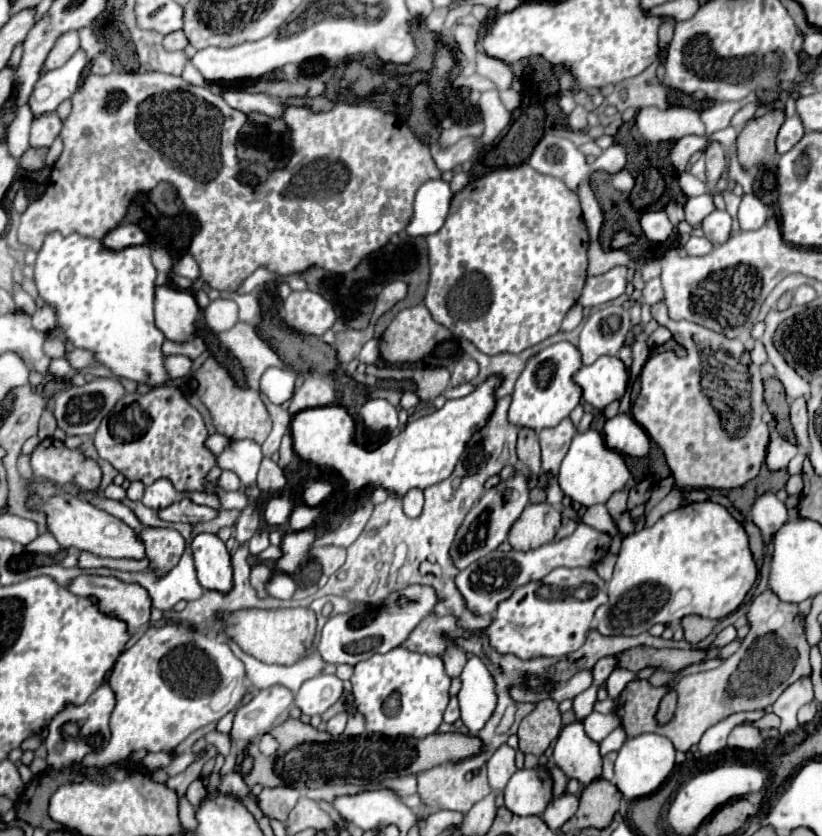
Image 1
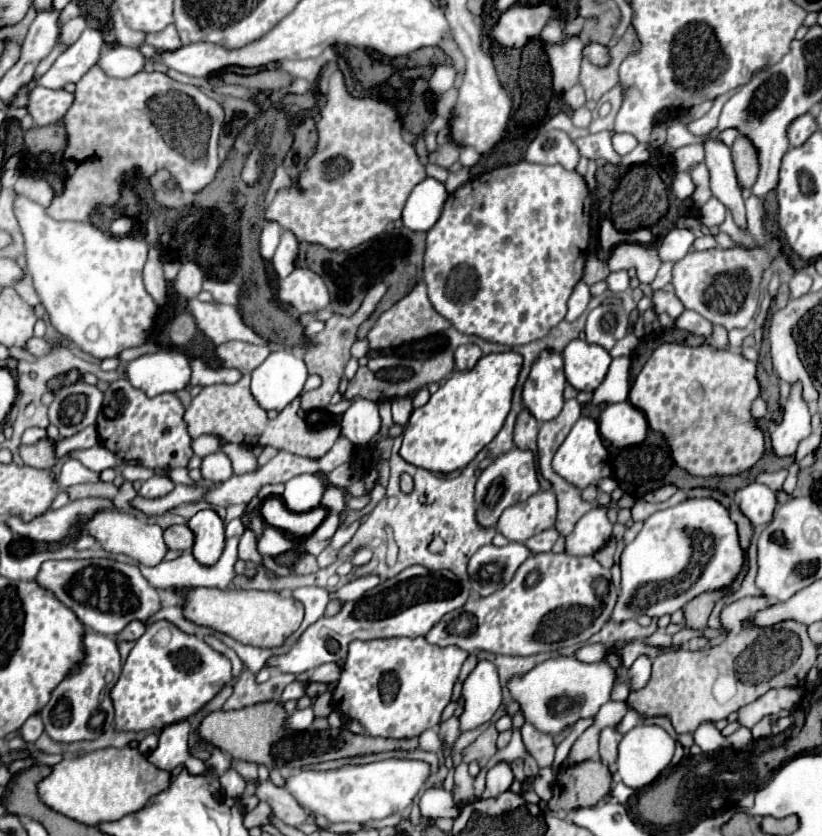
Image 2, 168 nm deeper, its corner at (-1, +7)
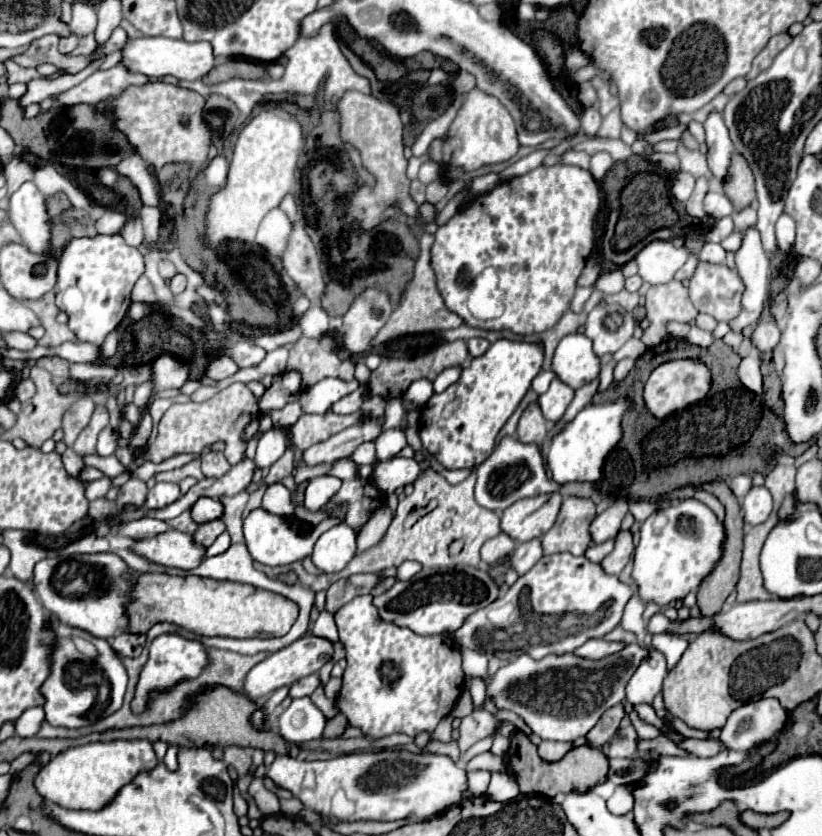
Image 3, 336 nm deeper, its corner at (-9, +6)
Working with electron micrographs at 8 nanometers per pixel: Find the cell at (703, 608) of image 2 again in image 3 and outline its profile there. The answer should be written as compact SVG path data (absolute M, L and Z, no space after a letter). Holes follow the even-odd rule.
M715 481L715 483L707 483L703 485L705 491L711 491L723 505L725 505L725 531L727 531L727 541L725 541L725 553L719 561L719 565L715 567L715 571L701 583L699 593L697 593L697 607L701 613L705 613L705 617L713 617L713 613L719 613L723 609L725 599L729 597L729 593L737 587L739 581L739 565L741 565L741 553L743 553L743 517L741 517L741 507L737 503L737 497L733 495L733 491L729 489L729 485L725 481Z

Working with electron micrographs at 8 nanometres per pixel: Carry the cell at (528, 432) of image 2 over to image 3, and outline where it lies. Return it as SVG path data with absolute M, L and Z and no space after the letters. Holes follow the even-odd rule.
M531 403L519 419L517 439L521 443L535 443L535 445L541 447L543 441L545 441L547 429L549 429L549 421L543 417L541 407L537 403Z

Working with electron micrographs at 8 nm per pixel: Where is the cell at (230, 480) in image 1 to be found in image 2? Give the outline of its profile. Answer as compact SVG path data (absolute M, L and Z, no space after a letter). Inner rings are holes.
M215 452L215 454L205 456L201 462L201 476L207 480L213 480L217 484L229 480L229 476L233 476L231 460L223 452Z

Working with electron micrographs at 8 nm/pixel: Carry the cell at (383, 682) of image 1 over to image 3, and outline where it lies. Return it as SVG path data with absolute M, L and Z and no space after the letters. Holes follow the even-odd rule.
M361 595L335 613L339 639L347 649L347 669L343 673L337 707L347 717L349 725L359 727L367 737L387 737L393 733L415 737L421 731L433 731L437 723L451 713L463 691L465 673L461 667L461 649L447 635L421 637L409 629L377 621L373 619L373 611L371 595Z

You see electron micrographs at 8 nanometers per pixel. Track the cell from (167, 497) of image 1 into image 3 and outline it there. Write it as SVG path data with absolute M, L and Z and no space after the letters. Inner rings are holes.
M155 483L149 493L147 493L147 501L145 501L145 507L147 509L159 509L159 507L165 507L173 501L177 501L181 495L179 491L179 485L177 483Z

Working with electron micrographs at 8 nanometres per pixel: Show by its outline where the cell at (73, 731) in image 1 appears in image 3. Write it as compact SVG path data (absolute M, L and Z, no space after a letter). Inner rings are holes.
M51 621L51 629L57 635L55 651L51 655L53 665L51 665L51 675L43 683L41 693L45 695L47 703L43 705L45 709L45 721L53 727L67 727L67 729L79 729L87 727L103 717L113 715L117 709L123 705L123 695L127 687L127 673L121 663L121 657L117 651L99 637L93 637L91 633L85 633L83 629L69 627L61 621ZM73 637L83 637L95 643L99 649L99 659L89 659L73 643Z

